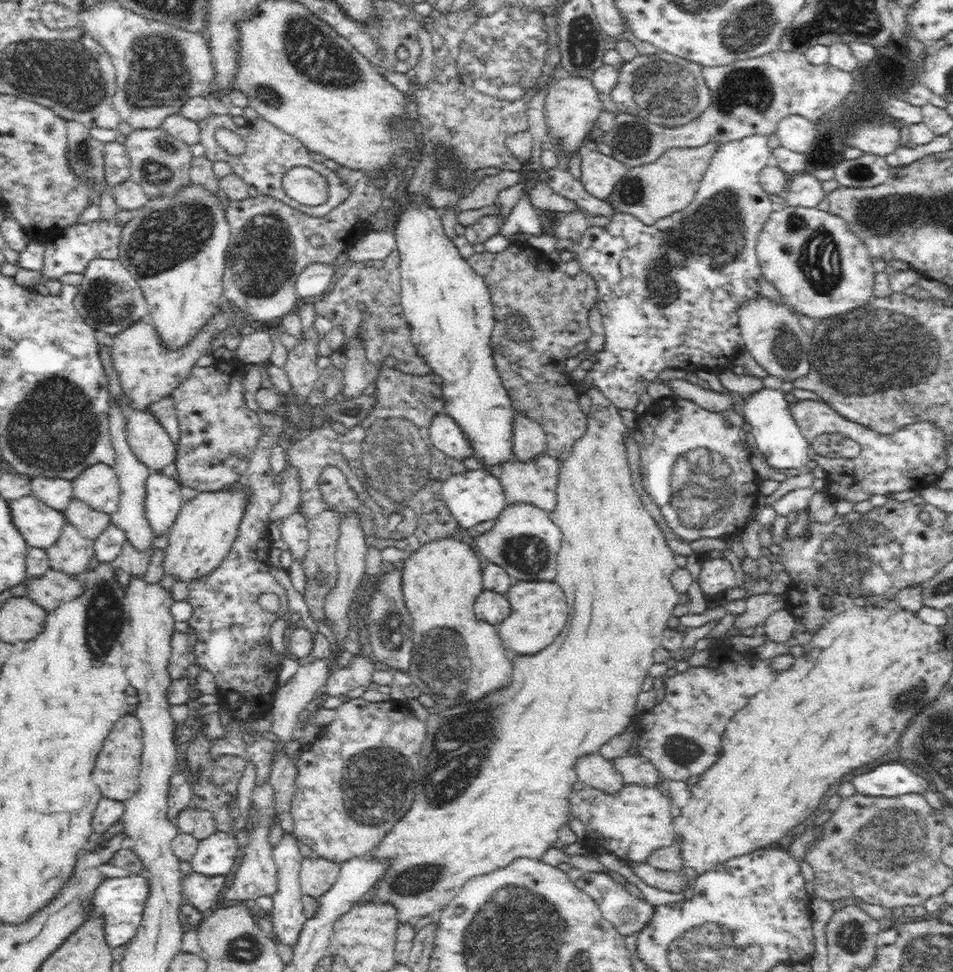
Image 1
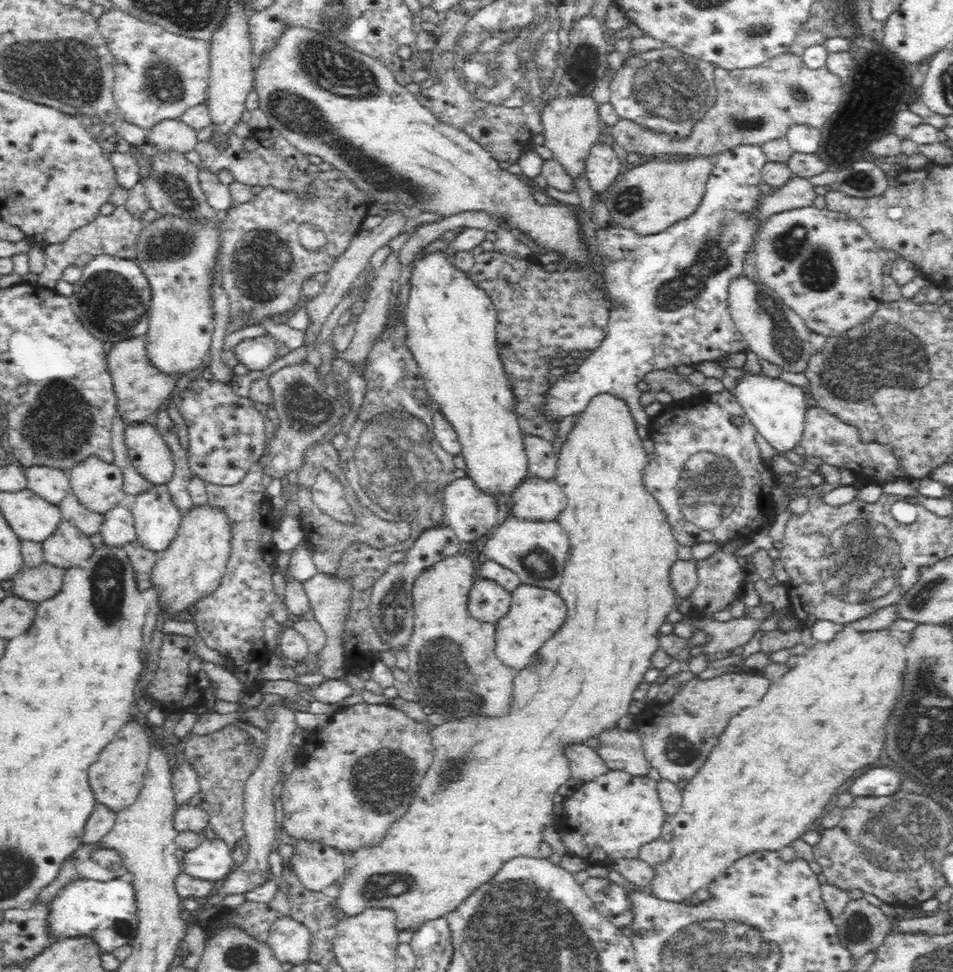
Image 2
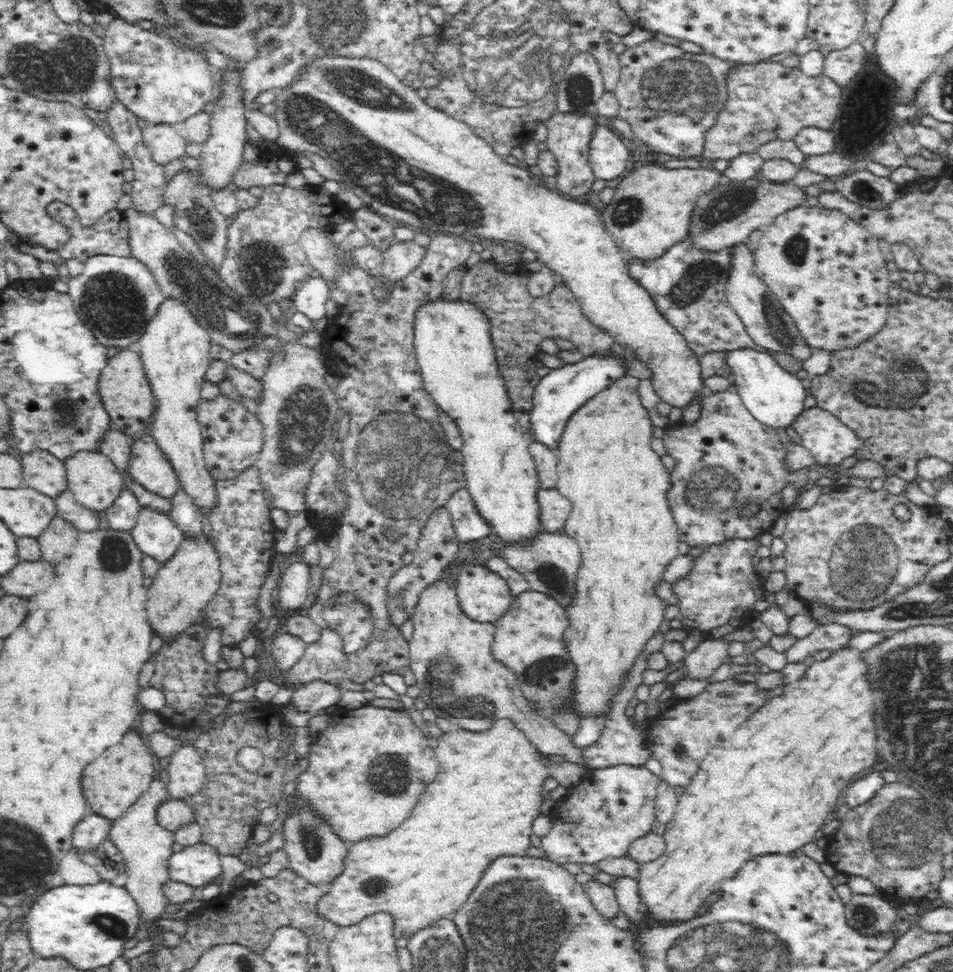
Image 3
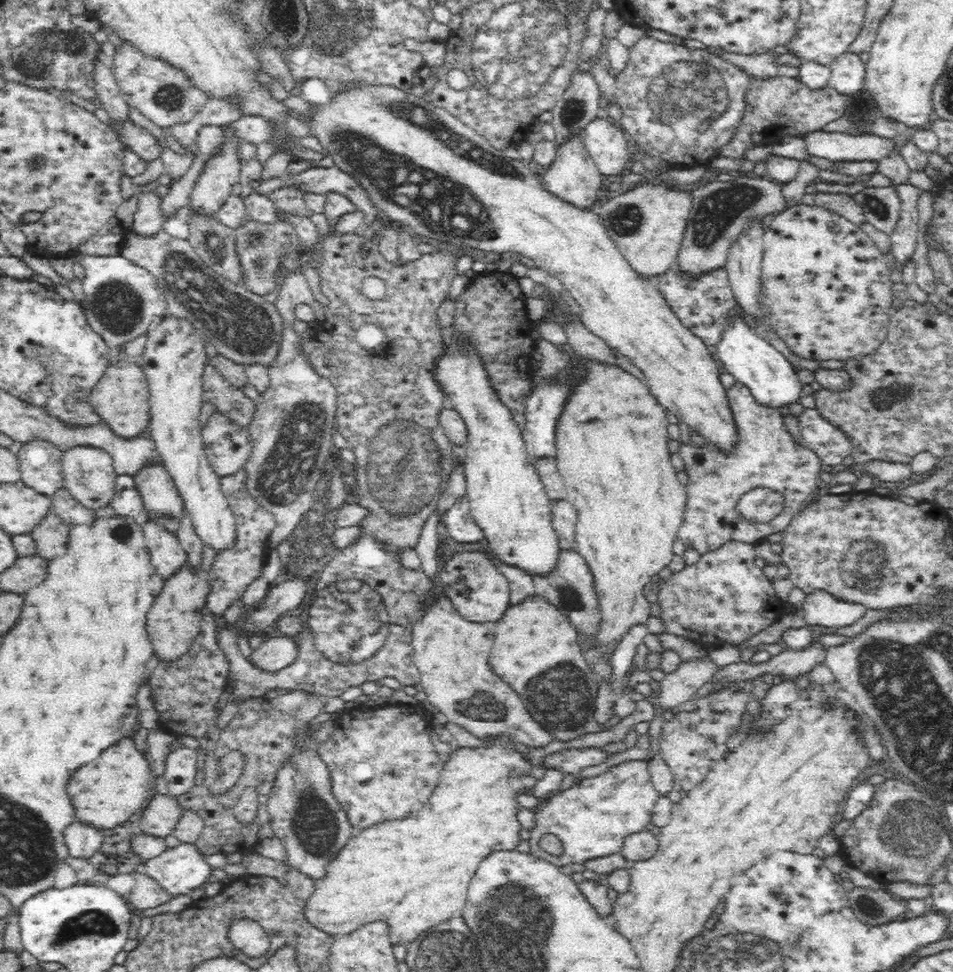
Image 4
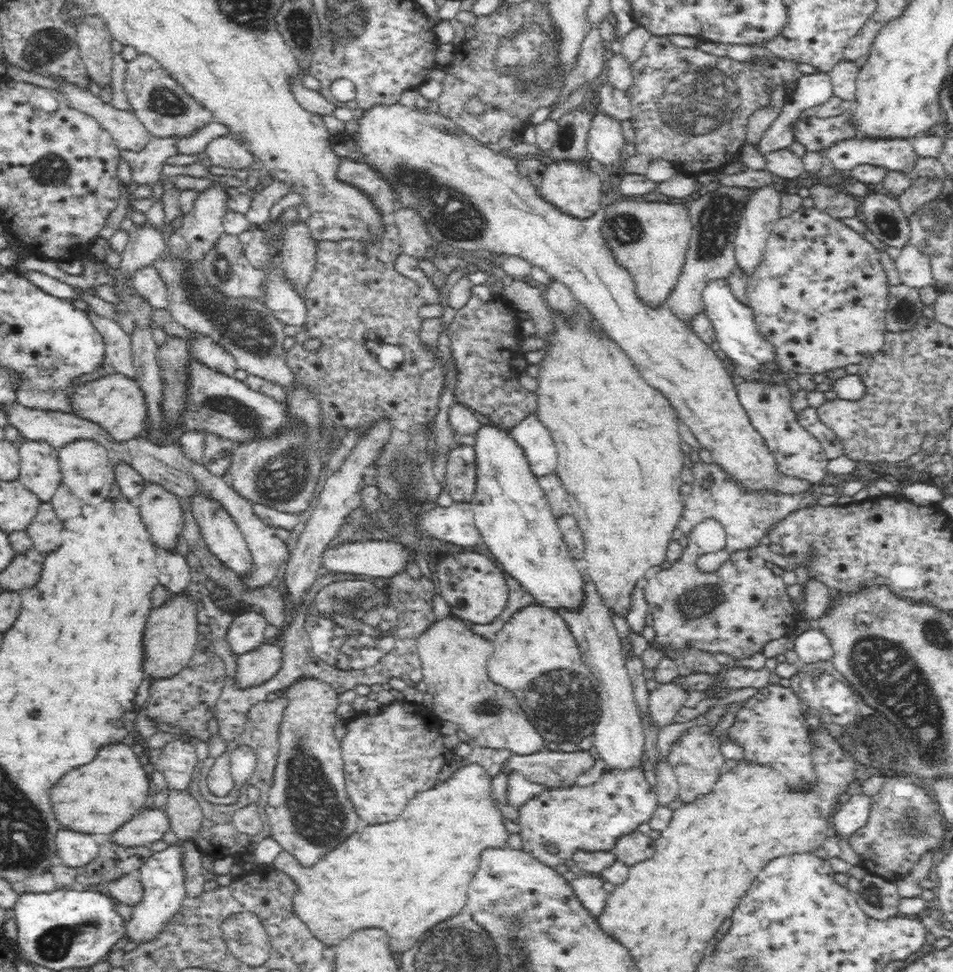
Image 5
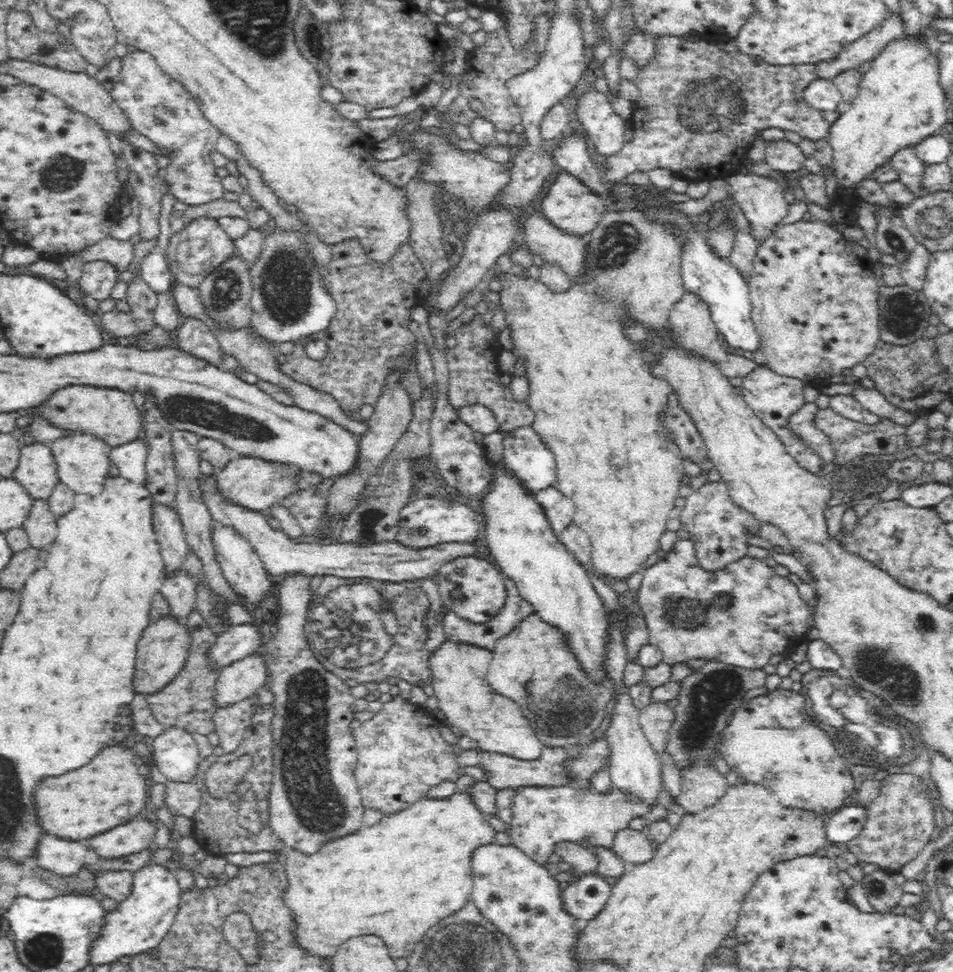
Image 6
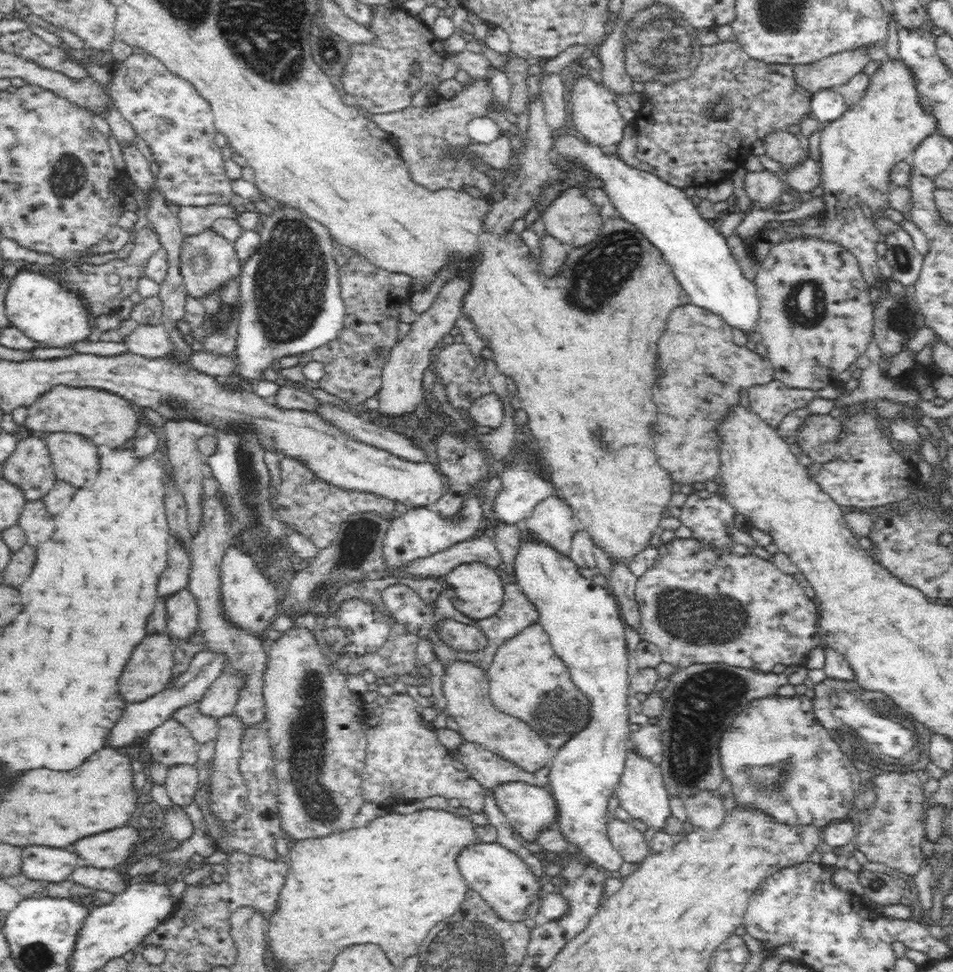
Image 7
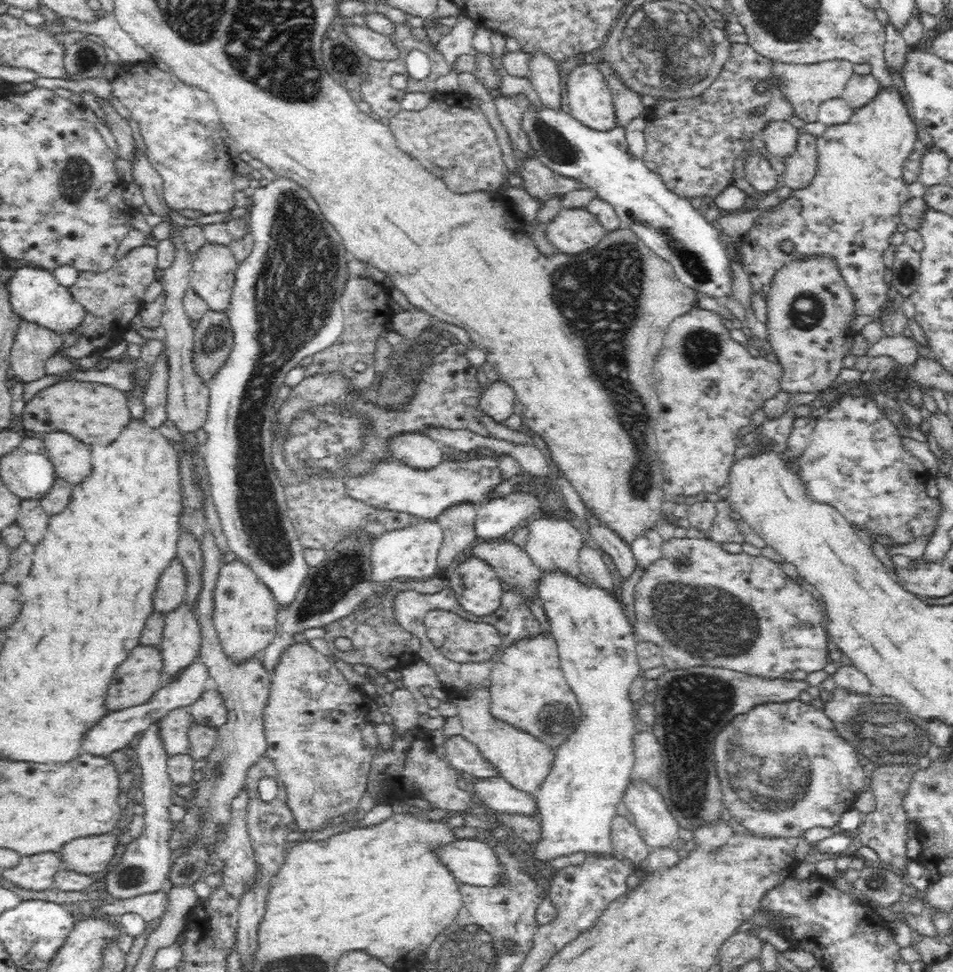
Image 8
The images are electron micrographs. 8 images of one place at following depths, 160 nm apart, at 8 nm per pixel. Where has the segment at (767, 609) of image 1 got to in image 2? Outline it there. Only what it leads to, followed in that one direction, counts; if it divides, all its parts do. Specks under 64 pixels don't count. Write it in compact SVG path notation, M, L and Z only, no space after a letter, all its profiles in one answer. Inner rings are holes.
M693 615L691 622L697 631L702 631L706 635L712 636L710 642L704 644L704 648L701 651L701 654L708 656L708 658L714 656L714 654L728 652L747 645L759 630L760 624L762 624L762 622L746 616L720 622L713 618Z

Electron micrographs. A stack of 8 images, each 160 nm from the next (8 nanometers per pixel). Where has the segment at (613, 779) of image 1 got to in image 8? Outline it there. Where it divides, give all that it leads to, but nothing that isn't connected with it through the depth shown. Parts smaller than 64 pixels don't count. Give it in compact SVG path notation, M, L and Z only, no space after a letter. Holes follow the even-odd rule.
M488 688L458 694L451 697L451 701L458 710L463 728L461 735L478 748L484 760L495 768L510 787L526 794L534 794L551 771L555 758L554 749L535 736L496 720L489 711L491 702Z

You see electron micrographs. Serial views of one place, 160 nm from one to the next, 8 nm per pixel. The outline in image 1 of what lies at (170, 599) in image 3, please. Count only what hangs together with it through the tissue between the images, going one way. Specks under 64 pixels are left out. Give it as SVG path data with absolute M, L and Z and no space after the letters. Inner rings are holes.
M206 491L184 503L168 534L162 560L163 574L190 585L216 572L232 551L248 496L250 492L246 491Z

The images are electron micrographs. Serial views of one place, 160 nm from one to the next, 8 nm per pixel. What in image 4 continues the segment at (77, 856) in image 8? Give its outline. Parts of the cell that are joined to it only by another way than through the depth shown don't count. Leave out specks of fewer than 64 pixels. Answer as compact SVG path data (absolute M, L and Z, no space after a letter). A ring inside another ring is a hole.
M155 793L134 819L136 831L164 839L174 830L181 810L182 807L174 796Z

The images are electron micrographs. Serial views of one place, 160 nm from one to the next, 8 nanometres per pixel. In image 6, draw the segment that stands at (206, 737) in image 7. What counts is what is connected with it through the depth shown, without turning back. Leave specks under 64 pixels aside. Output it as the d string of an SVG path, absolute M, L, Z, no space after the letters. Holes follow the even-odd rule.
M200 612L190 614L183 621L186 631L190 635L190 639L200 640L198 646L194 646L196 642L191 642L189 653L187 654L184 666L176 675L176 678L160 690L156 694L148 694L146 696L147 706L151 709L156 720L165 726L175 726L194 734L202 734L207 736L210 732L215 731L215 722L213 714L216 710L213 705L213 686L217 679L219 670L209 670L207 668L206 655L208 649L212 646L212 642L217 640L218 634L215 633L206 623L206 619L202 617Z

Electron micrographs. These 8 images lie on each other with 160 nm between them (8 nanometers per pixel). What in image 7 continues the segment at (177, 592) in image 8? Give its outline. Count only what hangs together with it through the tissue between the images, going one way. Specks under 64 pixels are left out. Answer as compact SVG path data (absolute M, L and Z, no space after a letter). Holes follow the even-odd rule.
M170 536L169 545L169 564L157 582L157 594L164 599L187 588L191 570L191 557L175 536Z

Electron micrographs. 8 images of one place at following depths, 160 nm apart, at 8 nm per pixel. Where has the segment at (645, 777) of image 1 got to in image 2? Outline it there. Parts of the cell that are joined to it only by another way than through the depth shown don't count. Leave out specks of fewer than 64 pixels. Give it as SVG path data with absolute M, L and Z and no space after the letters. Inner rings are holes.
M615 724L595 737L598 740L596 754L609 770L623 770L634 776L648 774L651 764L646 759L640 735L634 726L624 730Z

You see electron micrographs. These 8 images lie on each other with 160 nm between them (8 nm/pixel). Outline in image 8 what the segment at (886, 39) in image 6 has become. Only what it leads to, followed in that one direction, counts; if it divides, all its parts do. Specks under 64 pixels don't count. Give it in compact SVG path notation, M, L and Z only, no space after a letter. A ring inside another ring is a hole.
M834 60L818 64L803 65L798 63L784 64L782 61L773 61L772 73L759 85L760 92L778 90L788 103L791 104L796 116L808 122L816 122L821 104L826 100L842 97L844 88L854 75L854 64L848 61Z

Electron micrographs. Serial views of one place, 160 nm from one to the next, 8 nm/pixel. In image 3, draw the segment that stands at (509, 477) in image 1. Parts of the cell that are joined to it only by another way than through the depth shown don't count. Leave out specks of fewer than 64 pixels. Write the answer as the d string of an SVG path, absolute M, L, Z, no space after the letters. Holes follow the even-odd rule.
M556 489L538 491L541 522L546 533L564 534L564 524L572 512L572 504Z

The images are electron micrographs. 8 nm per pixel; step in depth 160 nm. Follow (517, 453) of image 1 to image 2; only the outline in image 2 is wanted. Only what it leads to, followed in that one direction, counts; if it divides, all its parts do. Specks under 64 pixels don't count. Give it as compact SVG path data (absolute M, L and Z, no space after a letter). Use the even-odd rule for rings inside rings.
M525 434L524 448L528 455L530 476L542 480L556 478L558 456L552 443L542 437Z

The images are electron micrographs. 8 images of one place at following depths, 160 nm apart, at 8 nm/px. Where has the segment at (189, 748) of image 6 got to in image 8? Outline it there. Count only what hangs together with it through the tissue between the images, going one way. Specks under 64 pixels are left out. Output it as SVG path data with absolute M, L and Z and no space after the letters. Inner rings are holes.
M179 706L169 710L169 713L160 719L160 723L162 741L168 756L188 753L188 731L194 722L187 707Z

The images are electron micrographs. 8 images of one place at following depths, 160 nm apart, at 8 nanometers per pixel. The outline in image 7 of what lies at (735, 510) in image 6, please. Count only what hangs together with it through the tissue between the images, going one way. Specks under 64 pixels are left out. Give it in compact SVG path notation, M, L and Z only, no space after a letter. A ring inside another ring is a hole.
M691 494L682 506L680 520L683 526L692 531L692 539L730 552L733 543L726 533L726 526L733 523L736 514L720 494L712 494L708 499Z

